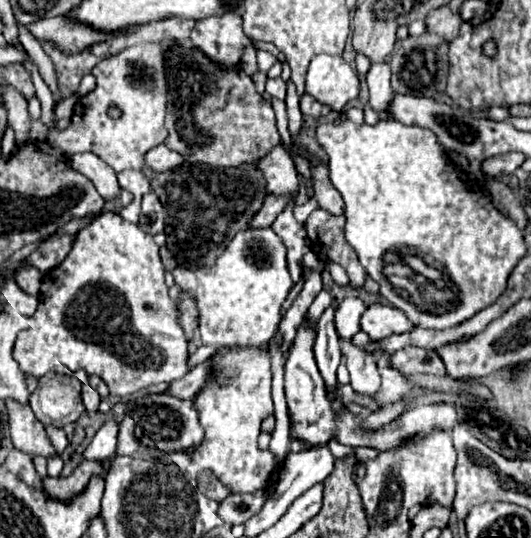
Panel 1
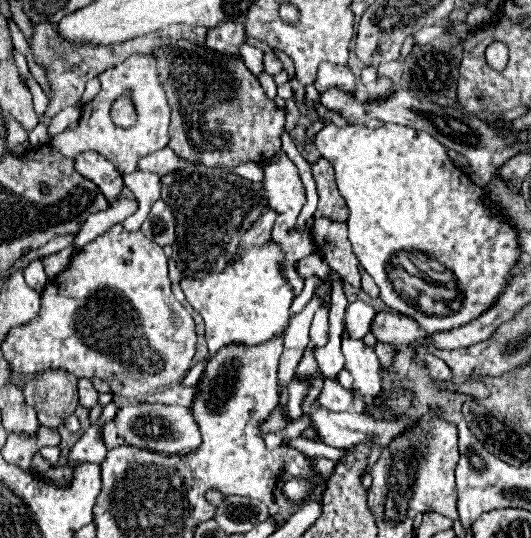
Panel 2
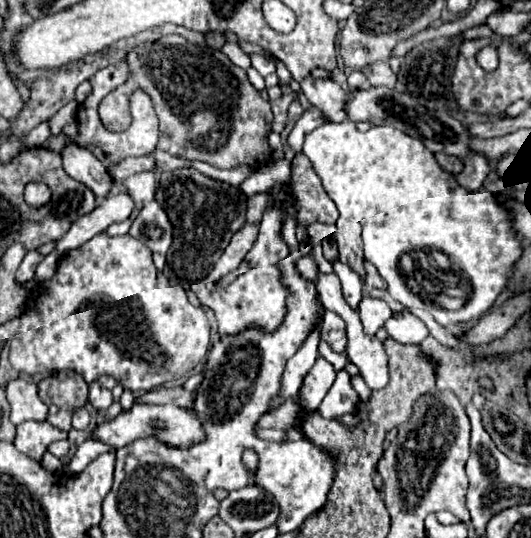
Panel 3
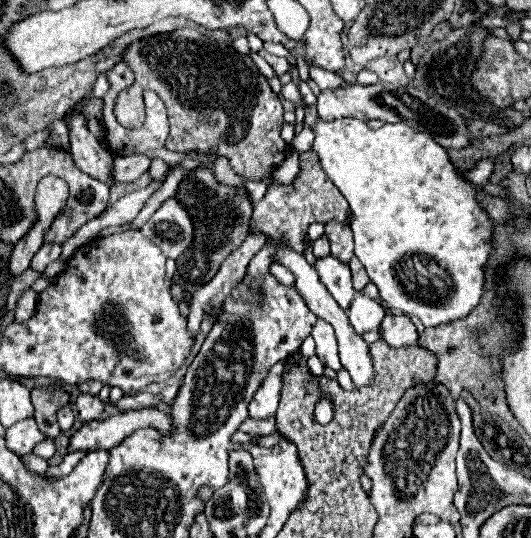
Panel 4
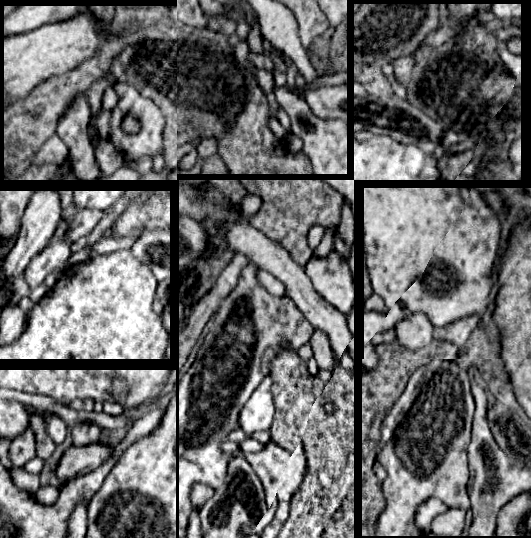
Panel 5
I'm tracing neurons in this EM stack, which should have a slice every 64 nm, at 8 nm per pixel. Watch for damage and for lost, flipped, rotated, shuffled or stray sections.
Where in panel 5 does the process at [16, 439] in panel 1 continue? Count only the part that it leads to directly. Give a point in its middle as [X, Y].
[9, 419]

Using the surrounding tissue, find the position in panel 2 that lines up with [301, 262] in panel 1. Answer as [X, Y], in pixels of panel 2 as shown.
[306, 267]

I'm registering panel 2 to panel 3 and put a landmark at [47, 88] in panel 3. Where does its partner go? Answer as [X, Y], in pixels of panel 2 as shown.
[58, 85]

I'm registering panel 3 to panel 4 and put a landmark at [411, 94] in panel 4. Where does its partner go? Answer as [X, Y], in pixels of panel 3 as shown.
[400, 97]

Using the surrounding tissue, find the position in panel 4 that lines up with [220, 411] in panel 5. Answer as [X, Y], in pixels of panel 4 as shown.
[222, 404]

